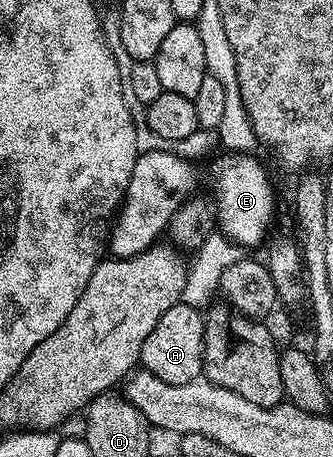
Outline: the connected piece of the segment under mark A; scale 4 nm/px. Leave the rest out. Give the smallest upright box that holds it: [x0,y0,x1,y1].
[140,303,206,385]

